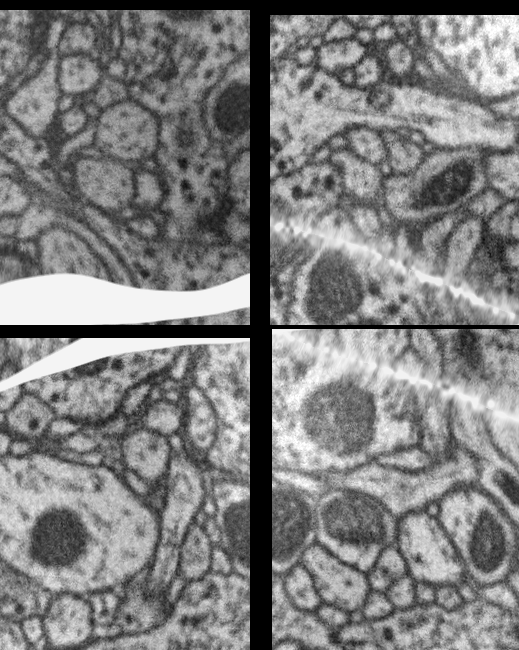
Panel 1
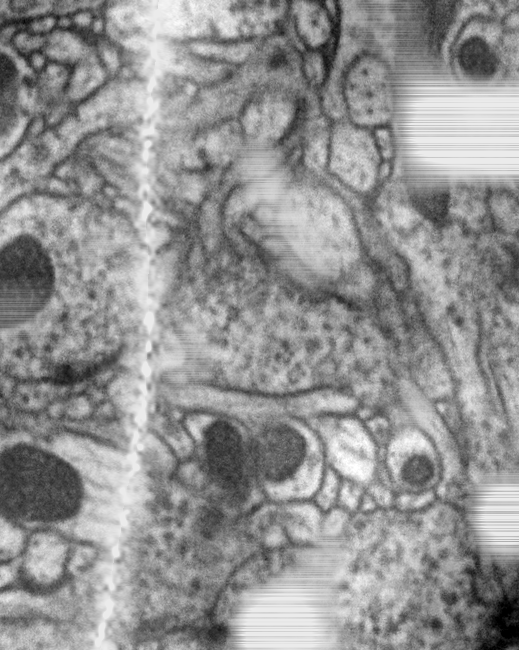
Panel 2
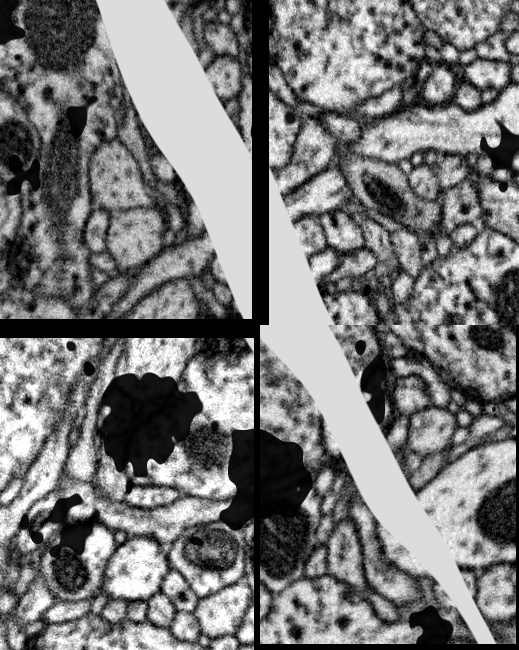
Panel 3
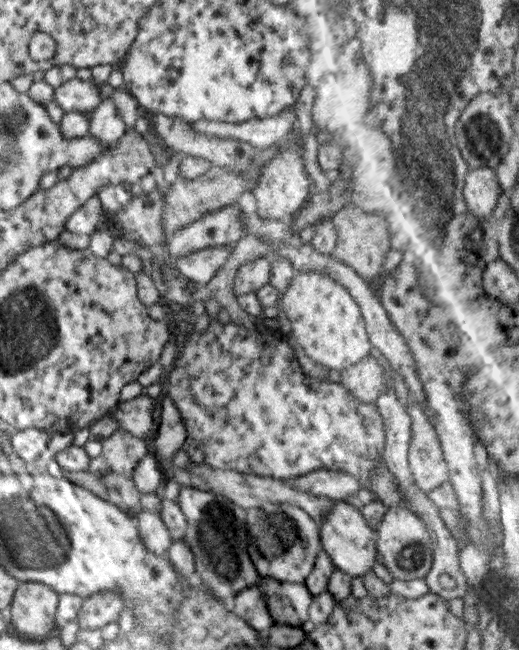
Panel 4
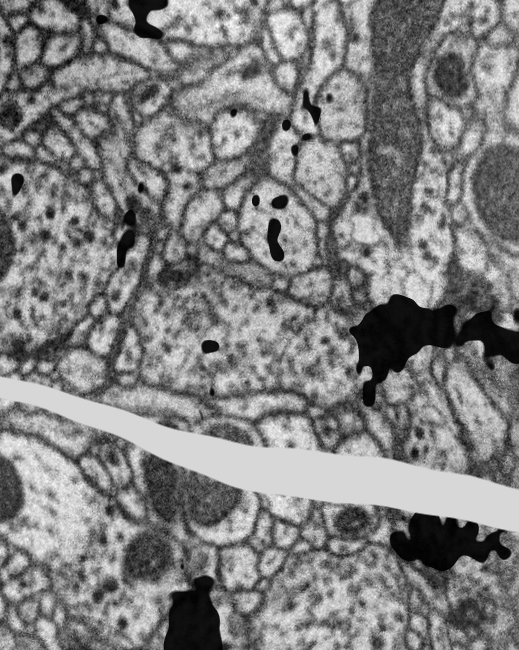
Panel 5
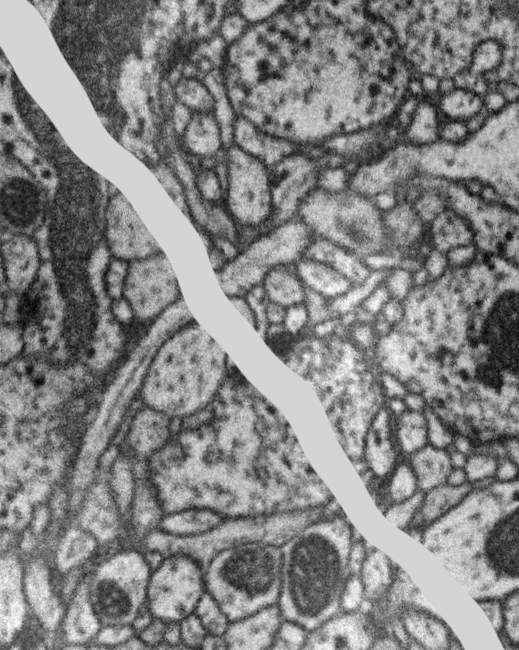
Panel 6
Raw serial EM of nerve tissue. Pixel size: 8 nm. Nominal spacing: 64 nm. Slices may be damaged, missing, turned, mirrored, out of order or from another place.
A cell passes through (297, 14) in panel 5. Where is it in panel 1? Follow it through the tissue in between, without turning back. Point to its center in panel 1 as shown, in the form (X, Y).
(79, 74)

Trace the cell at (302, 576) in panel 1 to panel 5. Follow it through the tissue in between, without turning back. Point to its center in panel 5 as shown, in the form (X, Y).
(203, 562)

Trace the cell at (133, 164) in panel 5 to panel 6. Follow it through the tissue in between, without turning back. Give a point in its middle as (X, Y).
(329, 283)

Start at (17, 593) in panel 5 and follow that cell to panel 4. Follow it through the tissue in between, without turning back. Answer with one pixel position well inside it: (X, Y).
(101, 609)

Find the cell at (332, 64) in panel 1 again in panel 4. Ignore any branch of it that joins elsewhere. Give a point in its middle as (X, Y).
(75, 97)

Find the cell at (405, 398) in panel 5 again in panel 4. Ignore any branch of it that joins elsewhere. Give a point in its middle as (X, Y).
(427, 465)

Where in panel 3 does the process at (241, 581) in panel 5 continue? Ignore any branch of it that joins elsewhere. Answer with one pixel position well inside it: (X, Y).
(220, 616)

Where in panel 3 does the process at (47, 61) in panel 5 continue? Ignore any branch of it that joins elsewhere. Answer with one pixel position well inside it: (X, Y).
(438, 89)

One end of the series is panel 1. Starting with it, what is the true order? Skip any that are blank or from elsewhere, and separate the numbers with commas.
1, 3, 6, 4, 2, 5

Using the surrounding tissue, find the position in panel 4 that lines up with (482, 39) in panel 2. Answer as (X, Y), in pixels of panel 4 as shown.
(488, 116)

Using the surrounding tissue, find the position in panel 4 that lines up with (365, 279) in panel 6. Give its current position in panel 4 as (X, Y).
(170, 262)

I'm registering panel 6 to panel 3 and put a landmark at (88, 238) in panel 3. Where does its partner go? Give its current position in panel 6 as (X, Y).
(106, 288)

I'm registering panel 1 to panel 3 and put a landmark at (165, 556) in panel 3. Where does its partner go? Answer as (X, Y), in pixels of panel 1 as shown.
(395, 530)

